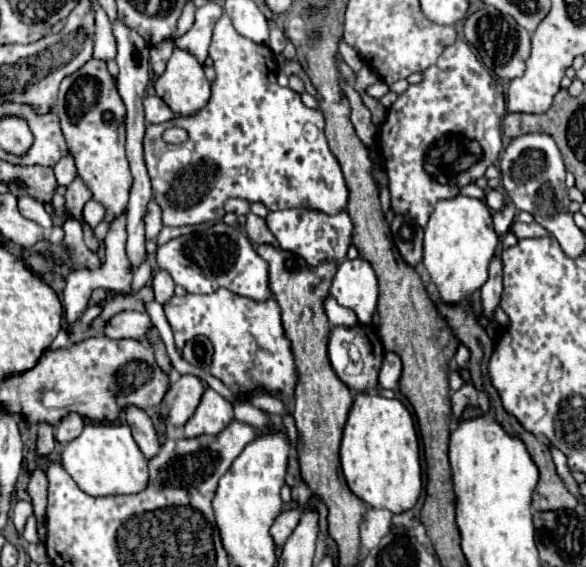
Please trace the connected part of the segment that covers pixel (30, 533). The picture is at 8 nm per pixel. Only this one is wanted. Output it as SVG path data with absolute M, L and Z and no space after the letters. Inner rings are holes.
M32 515L32 517L28 517L28 521L26 521L26 527L24 527L24 539L28 541L28 543L40 543L40 539L38 539L38 533L36 533L36 517Z

